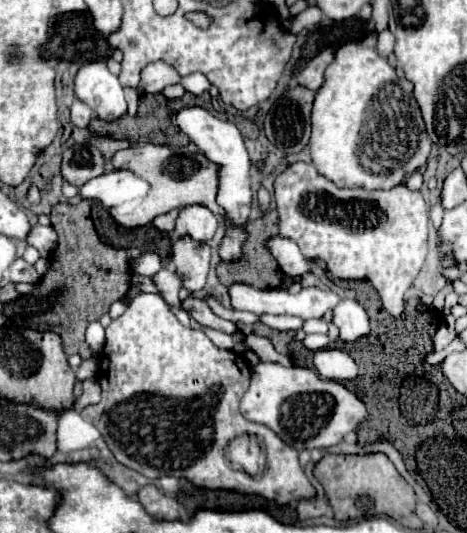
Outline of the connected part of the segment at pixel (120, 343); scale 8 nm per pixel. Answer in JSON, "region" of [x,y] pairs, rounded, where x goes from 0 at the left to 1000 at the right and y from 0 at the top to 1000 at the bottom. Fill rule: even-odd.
{"region":[[[298,552],[281,563],[268,589],[238,600],[229,615],[229,638],[208,702],[208,713],[221,728],[221,747],[212,758],[178,765],[173,780],[216,807],[251,867],[323,901],[345,893],[400,897],[426,916],[555,927],[602,949],[615,949],[627,938],[670,938],[679,923],[662,908],[640,871],[636,844],[615,837],[572,799],[533,792],[516,780],[512,750],[533,728],[533,705],[537,698],[529,683],[499,657],[473,657],[435,623],[396,615],[340,552]],[[507,814],[546,814],[567,829],[576,886],[563,886],[546,897],[525,886],[495,886],[495,874],[482,859],[482,837]]]}

